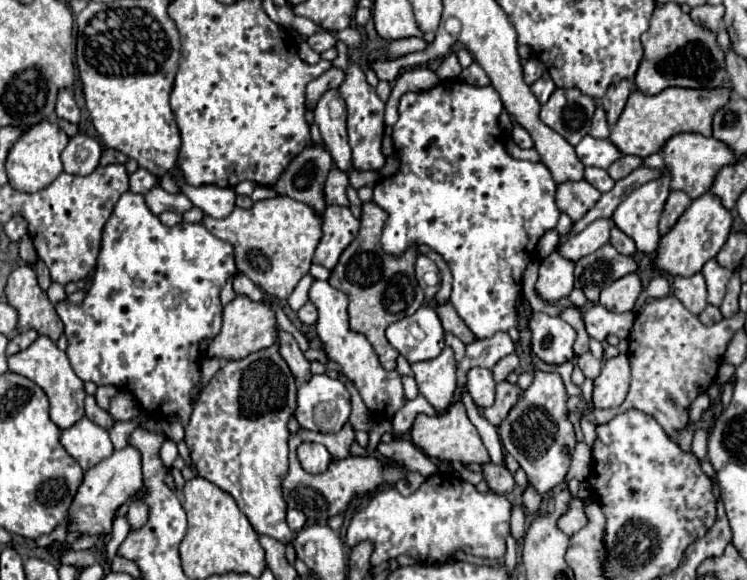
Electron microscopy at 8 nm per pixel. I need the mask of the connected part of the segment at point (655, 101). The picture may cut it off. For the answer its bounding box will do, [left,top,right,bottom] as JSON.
[609,86,731,158]

